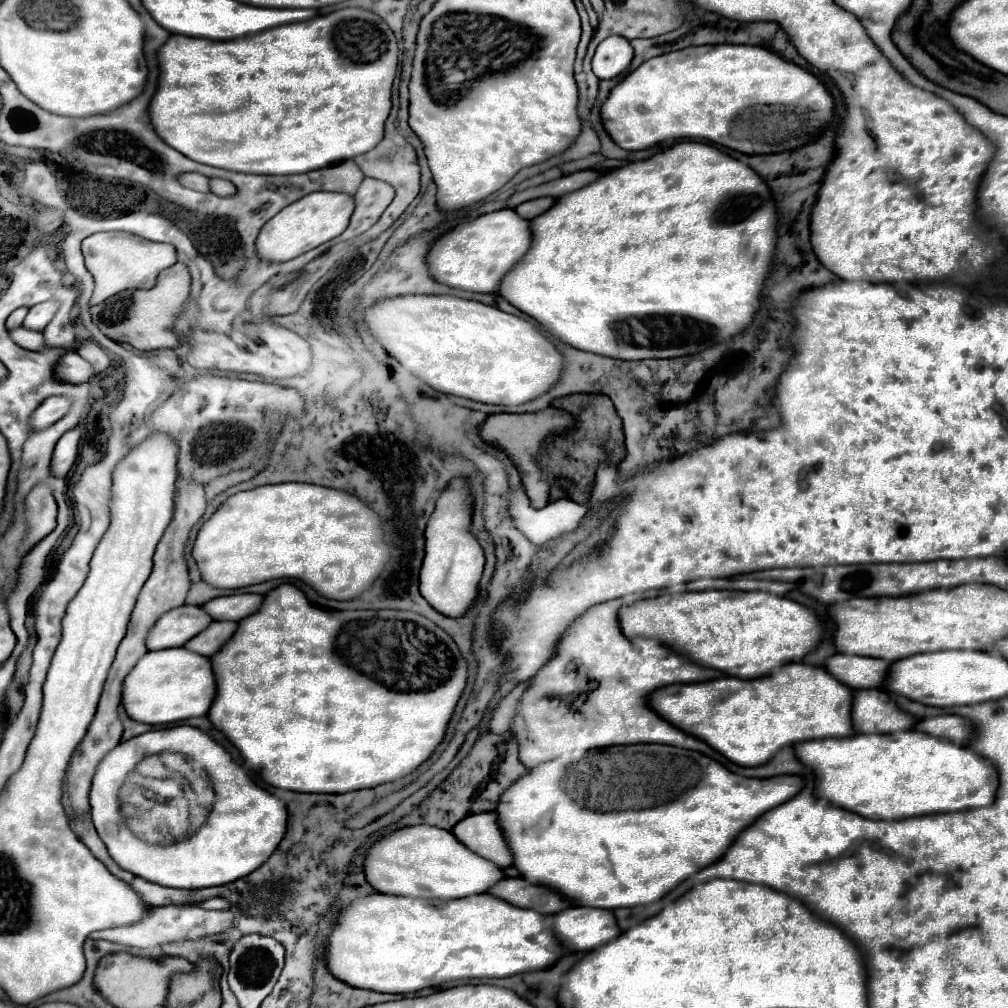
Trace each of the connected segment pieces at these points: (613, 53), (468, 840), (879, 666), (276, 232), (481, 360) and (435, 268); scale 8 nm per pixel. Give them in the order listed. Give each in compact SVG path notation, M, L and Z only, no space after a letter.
M612 35L604 39L594 57L592 57L592 71L598 79L614 79L618 77L632 61L632 45L628 39L620 35Z
M494 813L468 815L460 823L454 825L452 833L472 853L492 861L500 869L506 869L512 865L512 853L508 851L502 831L496 825Z
M836 653L828 657L822 667L850 689L880 689L888 675L888 661L858 655Z
M316 191L312 195L302 197L300 201L294 201L292 205L284 207L278 215L274 215L270 221L264 223L256 237L256 255L260 261L270 263L282 263L290 261L334 237L338 237L350 221L350 215L354 213L354 201L348 193L328 193L328 191Z
M452 295L386 297L366 307L362 321L370 335L422 383L480 403L526 403L546 393L564 369L560 351L534 323L478 301Z
M500 209L484 213L466 223L458 223L454 229L436 239L426 255L430 277L448 287L458 287L476 293L496 293L506 269L512 269L516 261L528 251L532 233L528 221L516 217L514 209Z

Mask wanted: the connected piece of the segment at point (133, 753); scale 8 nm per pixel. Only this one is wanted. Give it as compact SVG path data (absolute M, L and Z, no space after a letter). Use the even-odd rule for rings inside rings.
M188 725L148 731L118 743L96 767L90 787L90 807L92 823L102 843L106 845L112 861L120 865L120 869L130 871L150 883L176 889L216 887L246 877L248 873L252 873L252 869L260 867L260 863L264 863L268 855L272 855L272 849L276 849L280 837L284 837L288 819L286 805L278 797L258 787L248 777L248 773L240 765L236 765L232 757L224 751L224 747L220 747L212 737ZM158 753L180 753L192 761L198 761L206 769L216 795L212 811L208 813L206 821L196 829L196 833L172 845L152 845L138 839L126 827L118 803L118 791L126 775L134 771L134 767L142 759Z

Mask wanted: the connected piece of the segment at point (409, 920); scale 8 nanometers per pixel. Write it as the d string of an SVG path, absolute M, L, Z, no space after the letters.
M372 893L352 901L338 913L328 935L324 961L326 969L346 985L382 993L412 993L456 979L512 977L518 973L540 971L552 967L564 955L568 953L560 949L556 937L552 937L552 929L548 929L544 915L538 915L532 909L516 909L486 893L450 901Z

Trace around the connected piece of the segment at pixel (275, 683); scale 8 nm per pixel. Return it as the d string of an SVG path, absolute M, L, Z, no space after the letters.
M282 583L264 595L264 601L256 613L244 617L238 623L234 635L222 645L218 653L210 657L216 677L216 697L208 709L210 723L222 731L228 741L240 751L246 765L260 775L260 779L272 787L298 791L298 793L348 793L356 789L376 787L412 773L424 763L436 745L442 741L446 725L454 713L454 707L466 685L466 663L456 643L448 633L426 617L412 611L326 611L312 605L306 595L290 585Z

